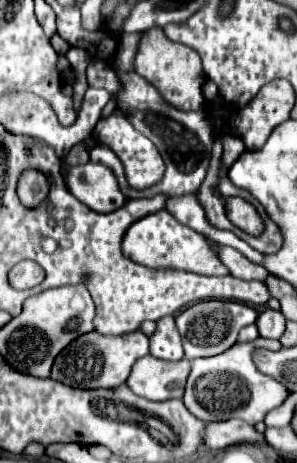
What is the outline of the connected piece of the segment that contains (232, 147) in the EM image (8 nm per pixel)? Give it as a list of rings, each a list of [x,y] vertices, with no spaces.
[[[223,135],[221,143],[223,143],[223,165],[229,169],[229,165],[233,165],[235,159],[245,151],[245,145],[241,143],[241,139],[233,135]]]

